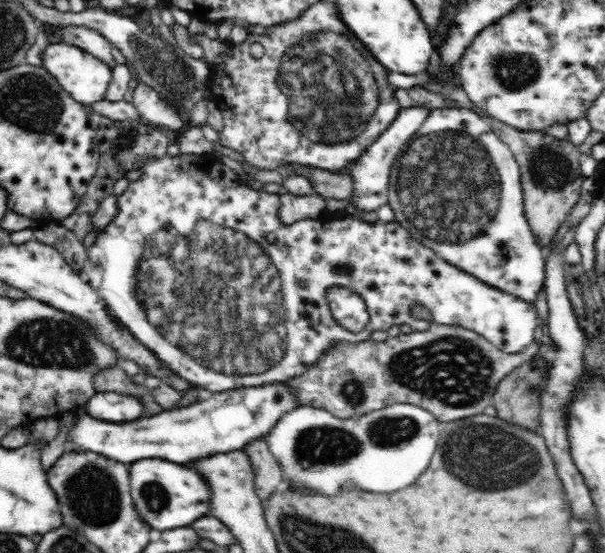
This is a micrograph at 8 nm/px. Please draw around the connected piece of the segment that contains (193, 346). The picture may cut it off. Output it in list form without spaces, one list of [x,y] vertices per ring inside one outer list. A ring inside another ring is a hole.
[[[181,153],[178,156],[166,155],[162,158],[149,158],[142,164],[140,170],[140,178],[131,181],[127,189],[118,196],[118,211],[115,218],[98,234],[95,242],[86,249],[87,260],[81,273],[99,293],[110,312],[133,333],[139,342],[145,345],[149,352],[155,353],[155,357],[164,368],[169,368],[176,376],[183,378],[195,388],[201,387],[201,391],[205,394],[241,388],[259,388],[281,382],[287,383],[315,367],[319,363],[319,358],[326,355],[331,348],[337,347],[337,344],[367,342],[367,340],[371,340],[370,334],[372,332],[387,331],[395,324],[409,324],[414,331],[427,330],[431,322],[414,318],[411,313],[415,304],[425,306],[431,312],[433,322],[441,326],[463,327],[477,332],[478,335],[483,336],[505,353],[519,353],[533,343],[533,333],[539,324],[537,308],[533,303],[523,302],[513,295],[485,284],[471,273],[463,272],[462,269],[449,264],[434,250],[419,244],[419,241],[415,240],[408,230],[397,221],[383,223],[378,220],[376,223],[367,223],[347,213],[337,219],[326,212],[320,217],[303,218],[303,220],[297,220],[293,224],[286,224],[278,215],[281,205],[280,193],[272,194],[265,190],[252,189],[239,180],[235,171],[225,167],[219,159],[210,154],[187,155]],[[336,284],[345,288],[353,288],[365,301],[367,312],[370,313],[370,323],[367,324],[365,330],[347,331],[339,326],[339,323],[335,322],[331,316],[331,309],[327,304],[327,288]]]

